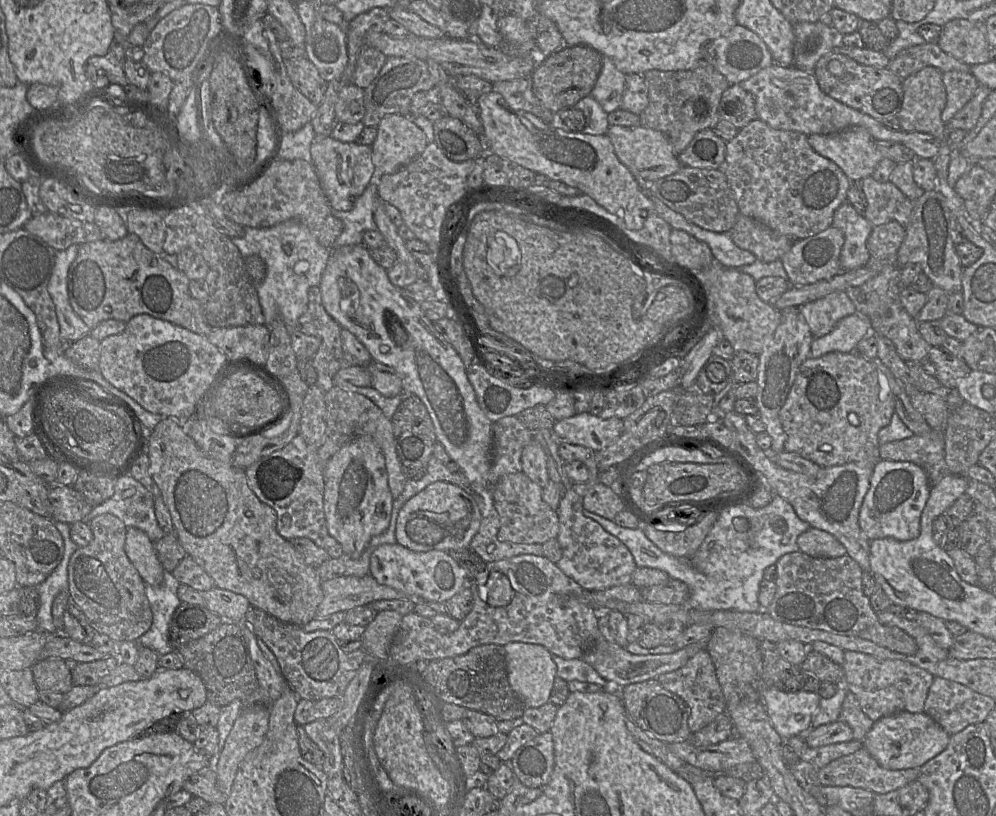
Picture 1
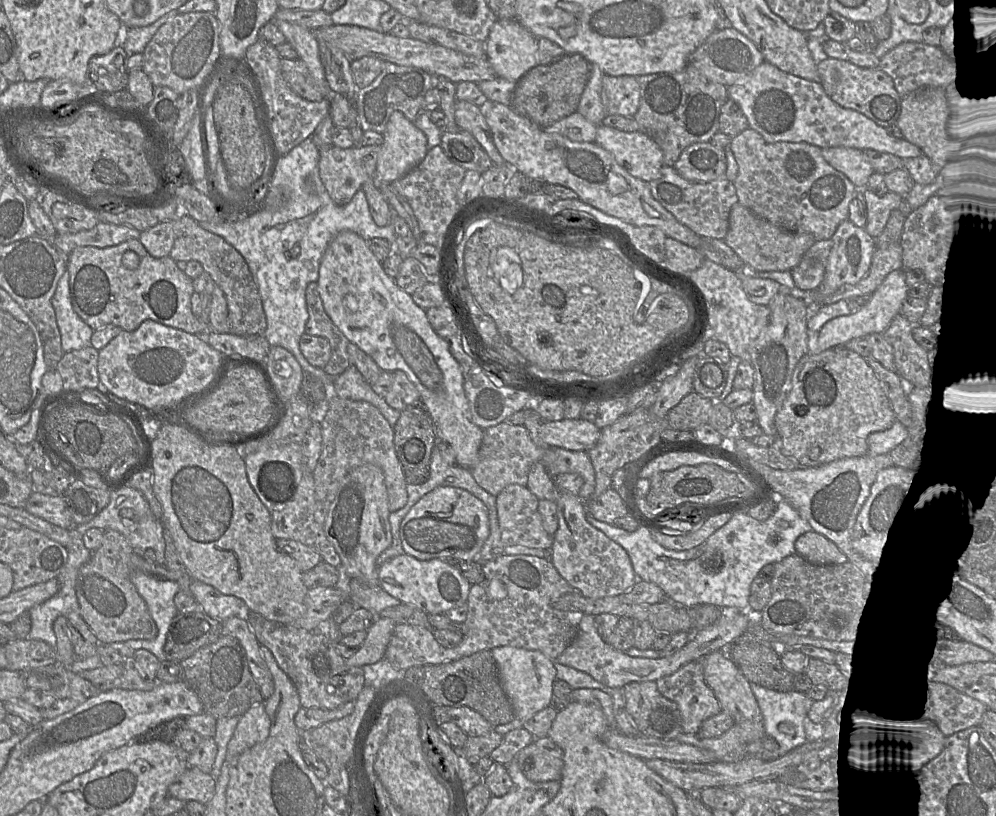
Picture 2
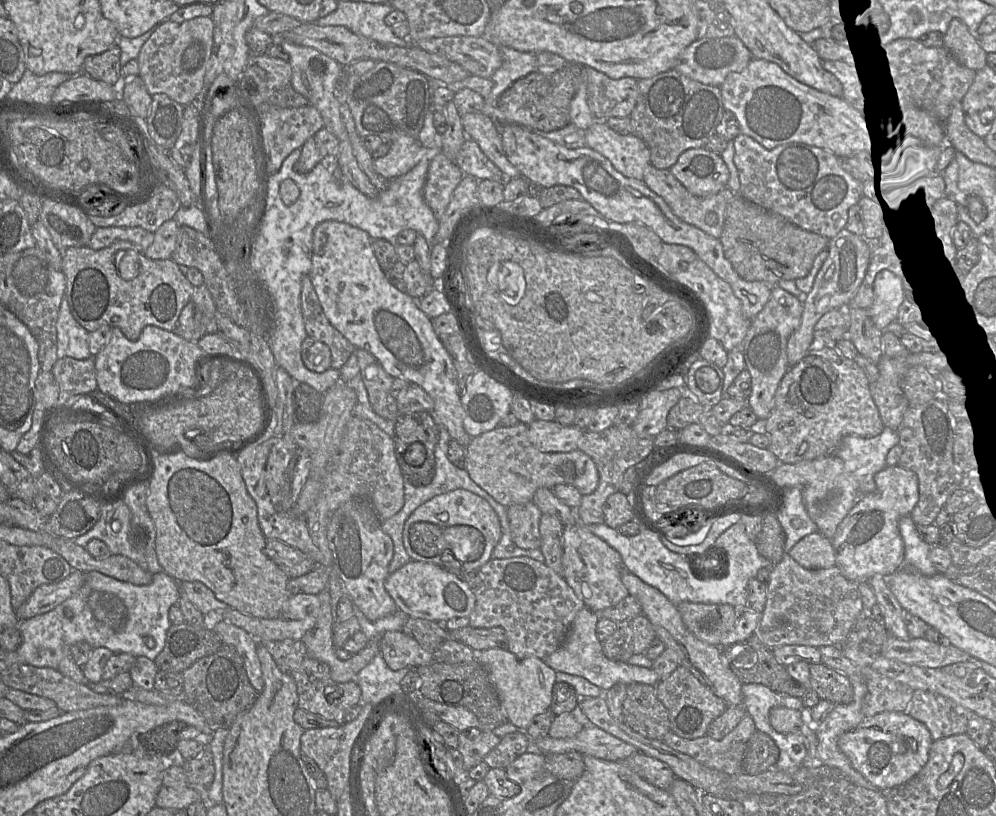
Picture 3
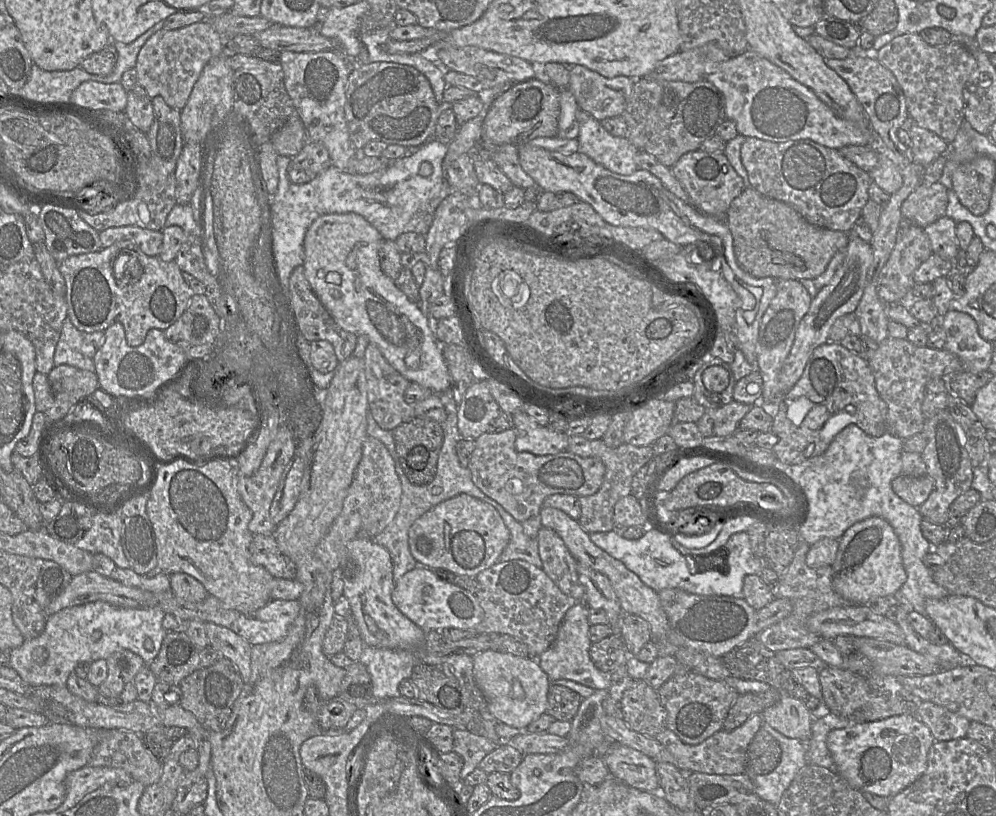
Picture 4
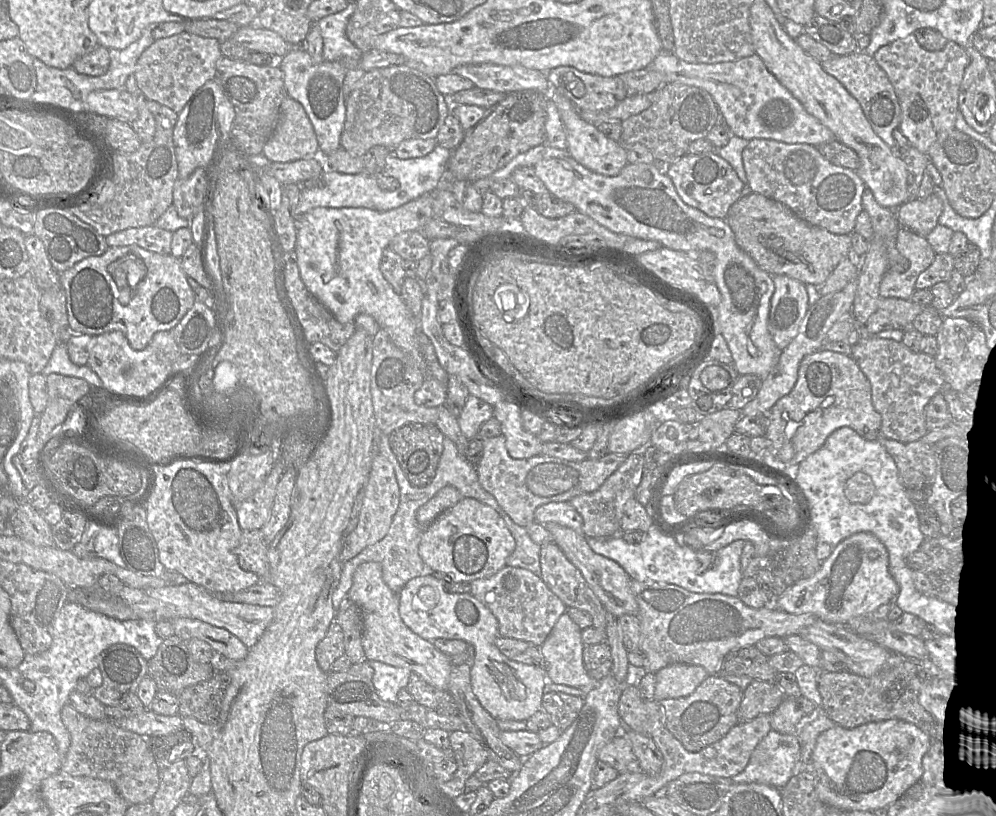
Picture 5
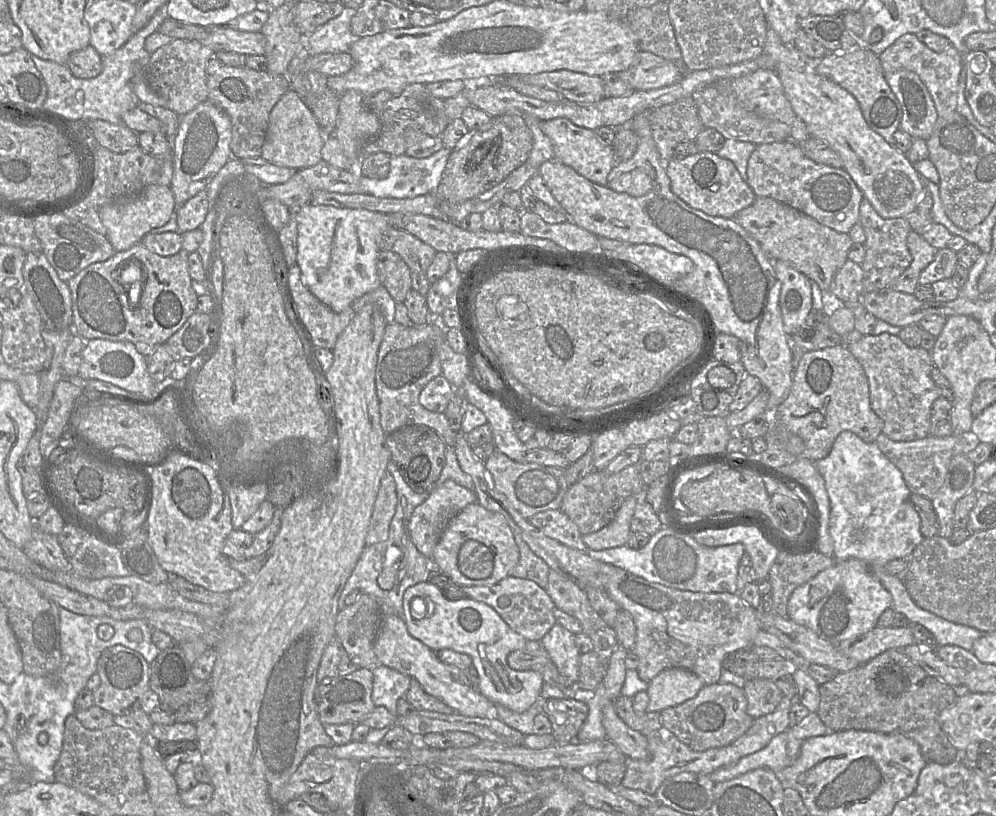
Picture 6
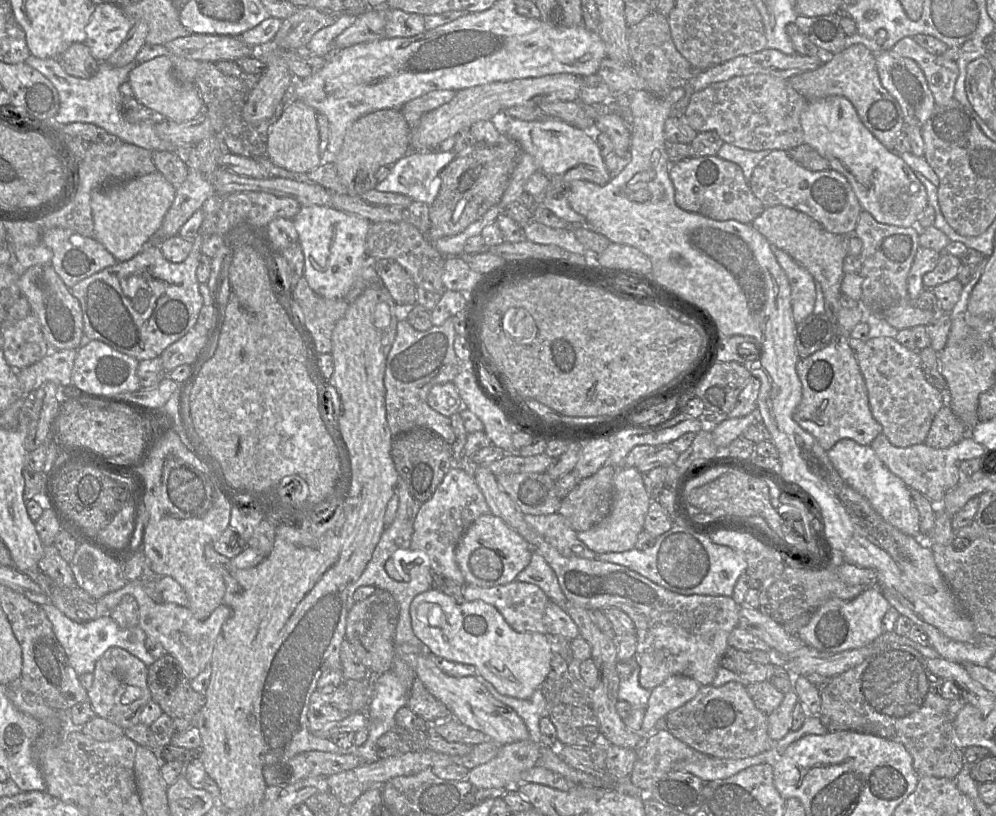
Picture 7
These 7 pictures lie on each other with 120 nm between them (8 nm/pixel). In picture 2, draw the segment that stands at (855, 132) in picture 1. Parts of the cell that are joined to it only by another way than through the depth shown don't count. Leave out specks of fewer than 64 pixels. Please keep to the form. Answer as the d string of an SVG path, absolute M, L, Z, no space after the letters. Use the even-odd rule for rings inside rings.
M847 147L822 148L822 156L835 169L842 172L856 188L867 185L874 171L862 150Z

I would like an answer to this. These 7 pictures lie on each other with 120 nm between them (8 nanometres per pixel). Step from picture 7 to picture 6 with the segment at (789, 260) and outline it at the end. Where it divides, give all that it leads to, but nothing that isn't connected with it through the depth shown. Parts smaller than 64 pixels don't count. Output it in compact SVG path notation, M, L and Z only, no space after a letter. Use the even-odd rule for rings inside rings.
M774 260L773 268L781 282L779 307L784 331L792 335L812 313L811 280L782 260Z

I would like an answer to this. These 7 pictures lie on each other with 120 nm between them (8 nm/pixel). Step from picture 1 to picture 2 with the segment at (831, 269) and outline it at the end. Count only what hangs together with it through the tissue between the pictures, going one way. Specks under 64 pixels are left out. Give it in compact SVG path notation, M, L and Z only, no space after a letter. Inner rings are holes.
M832 239L816 241L803 255L800 263L791 270L798 293L814 292L822 283Z

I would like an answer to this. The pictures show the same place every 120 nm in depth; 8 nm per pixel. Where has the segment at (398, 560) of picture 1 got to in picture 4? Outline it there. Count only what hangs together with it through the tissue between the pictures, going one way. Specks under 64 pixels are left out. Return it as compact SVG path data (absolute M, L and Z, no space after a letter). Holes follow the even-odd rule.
M416 566L405 573L395 582L391 597L398 610L423 631L439 631L444 628L472 629L484 617L474 594L443 580L430 568Z

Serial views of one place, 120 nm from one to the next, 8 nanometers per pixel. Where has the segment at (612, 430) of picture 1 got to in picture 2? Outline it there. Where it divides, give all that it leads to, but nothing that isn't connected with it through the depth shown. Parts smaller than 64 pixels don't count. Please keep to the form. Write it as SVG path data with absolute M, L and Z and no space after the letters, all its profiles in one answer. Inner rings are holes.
M583 418L545 421L541 426L541 438L550 447L588 451L596 445L601 429L594 422Z

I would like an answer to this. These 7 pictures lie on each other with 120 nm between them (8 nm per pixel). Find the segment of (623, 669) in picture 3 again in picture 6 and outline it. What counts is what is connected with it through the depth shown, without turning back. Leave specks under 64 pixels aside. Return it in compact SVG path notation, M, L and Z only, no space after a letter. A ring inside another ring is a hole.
M556 623L541 639L541 644L558 672L571 683L577 684L581 654L574 637L574 634Z

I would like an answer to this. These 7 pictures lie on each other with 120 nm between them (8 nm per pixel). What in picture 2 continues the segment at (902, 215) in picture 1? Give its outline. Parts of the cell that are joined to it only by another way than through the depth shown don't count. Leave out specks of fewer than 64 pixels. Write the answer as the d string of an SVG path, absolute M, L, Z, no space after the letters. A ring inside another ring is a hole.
M868 188L864 195L867 208L865 230L873 238L878 238L882 234L892 211L903 210L906 211L906 216L908 215L908 205L904 196L890 191L883 196L877 196Z

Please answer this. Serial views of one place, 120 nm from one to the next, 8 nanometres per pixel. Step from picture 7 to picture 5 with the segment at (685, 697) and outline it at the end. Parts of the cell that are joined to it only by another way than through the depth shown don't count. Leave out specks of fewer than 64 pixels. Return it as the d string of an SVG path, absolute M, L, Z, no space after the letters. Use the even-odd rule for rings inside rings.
M670 664L655 673L654 700L681 698L692 694L709 674L697 665Z

